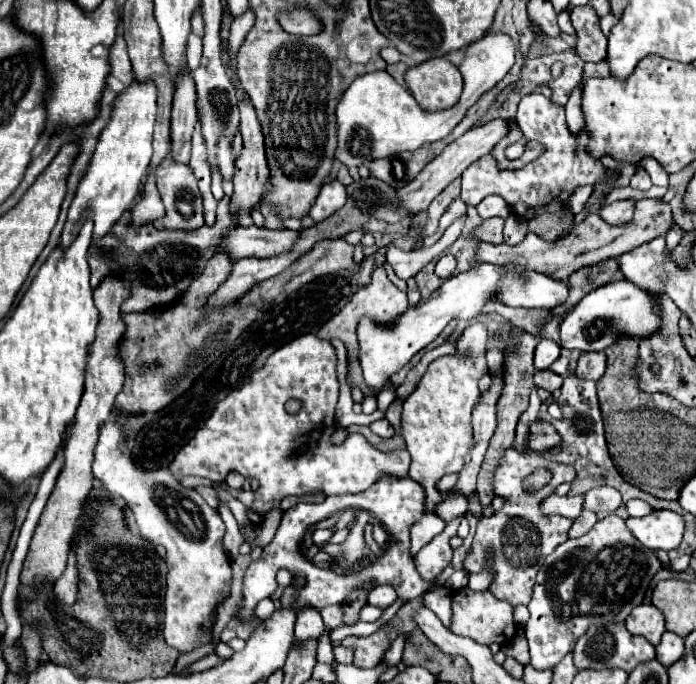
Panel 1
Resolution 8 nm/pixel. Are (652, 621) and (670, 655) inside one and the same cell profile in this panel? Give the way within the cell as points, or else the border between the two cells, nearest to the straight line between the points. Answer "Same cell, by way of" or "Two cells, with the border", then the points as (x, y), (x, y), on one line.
Two cells, with the border (655, 647), (657, 647), (660, 644), (661, 638), (663, 637), (663, 634), (666, 631)

